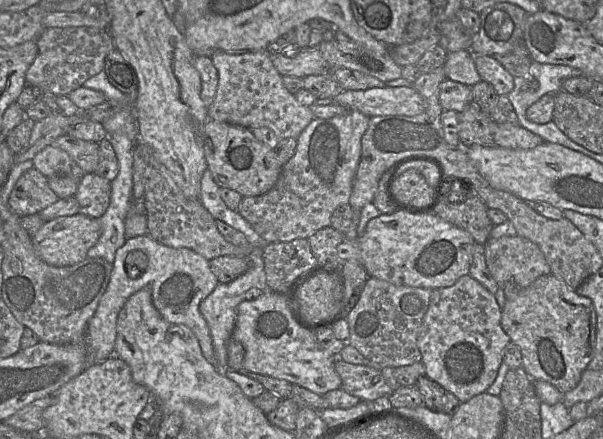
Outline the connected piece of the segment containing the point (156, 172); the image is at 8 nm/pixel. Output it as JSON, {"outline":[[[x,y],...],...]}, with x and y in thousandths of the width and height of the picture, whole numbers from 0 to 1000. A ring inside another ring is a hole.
{"outline":[[[226,323],[222,330],[226,349],[239,362],[239,421],[240,446],[239,465],[244,492],[245,535],[257,549],[285,565],[313,565],[332,579],[343,592],[350,592],[365,583],[395,583],[410,585],[418,569],[418,560],[411,554],[408,560],[390,560],[373,547],[358,515],[358,501],[347,481],[337,469],[330,453],[313,453],[307,449],[290,410],[280,396],[279,387],[257,358],[257,349],[244,328]]]}

